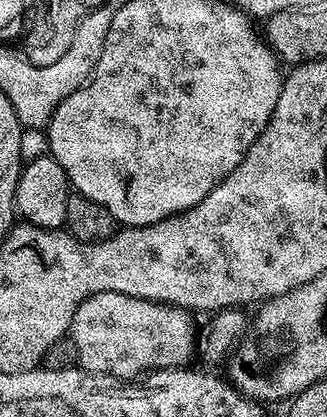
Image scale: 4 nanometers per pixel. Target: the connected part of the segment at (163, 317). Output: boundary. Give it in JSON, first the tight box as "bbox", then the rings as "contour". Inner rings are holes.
{"bbox":[70,293,197,379],"contour":[[[99,293],[78,311],[74,311],[70,336],[78,347],[79,368],[87,373],[101,373],[121,379],[136,379],[158,369],[175,369],[189,364],[188,356],[193,356],[196,347],[197,330],[192,329],[193,314],[186,309],[177,309],[175,305],[159,305],[157,301],[138,299],[121,293]]]}

